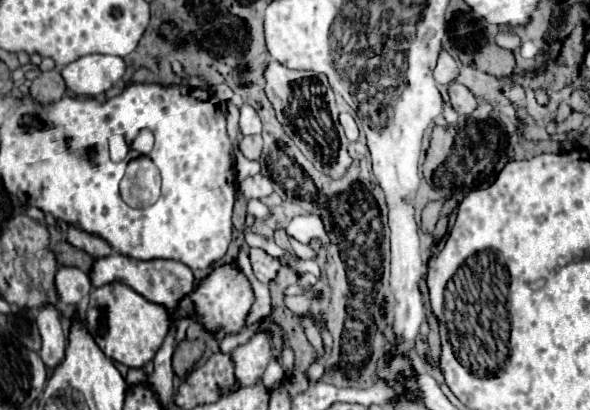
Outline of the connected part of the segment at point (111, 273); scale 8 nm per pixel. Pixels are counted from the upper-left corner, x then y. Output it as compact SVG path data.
M110 254L104 258L96 258L88 276L92 278L94 288L110 284L110 282L122 282L122 284L134 288L138 294L142 294L150 302L166 306L170 312L176 310L178 300L184 294L188 294L196 282L196 278L192 276L192 270L182 262L176 262L176 260L148 260L148 262L144 262L144 260L128 258L122 254Z

